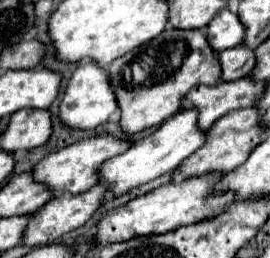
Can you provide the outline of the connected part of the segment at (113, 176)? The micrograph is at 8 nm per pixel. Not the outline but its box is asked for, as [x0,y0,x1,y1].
[99,108,207,194]

